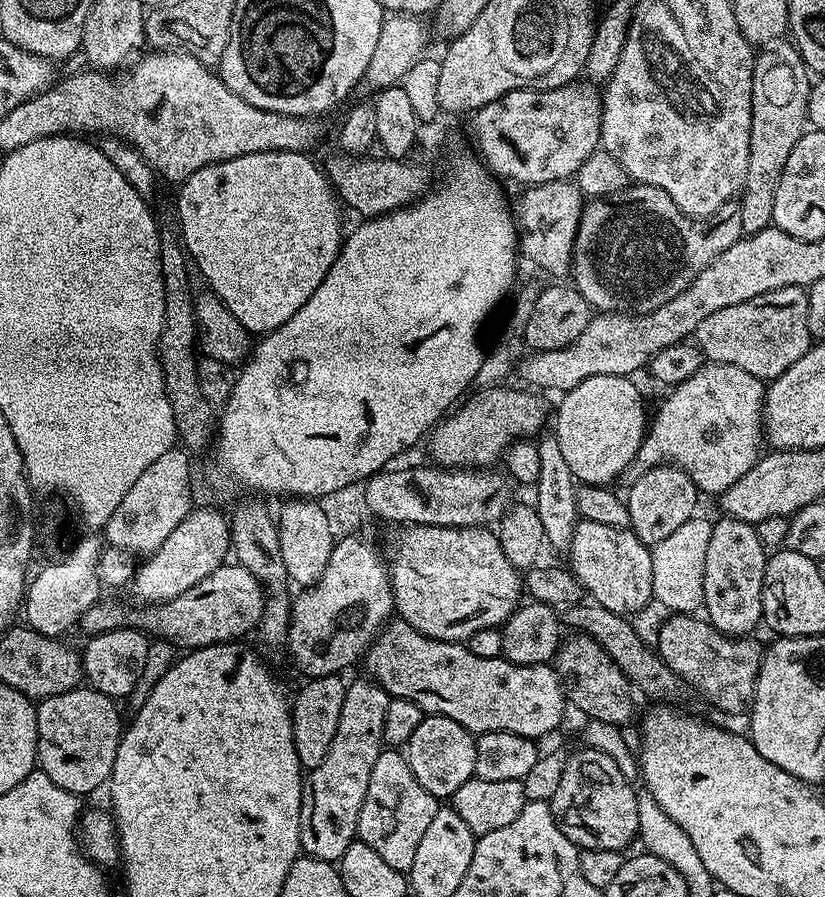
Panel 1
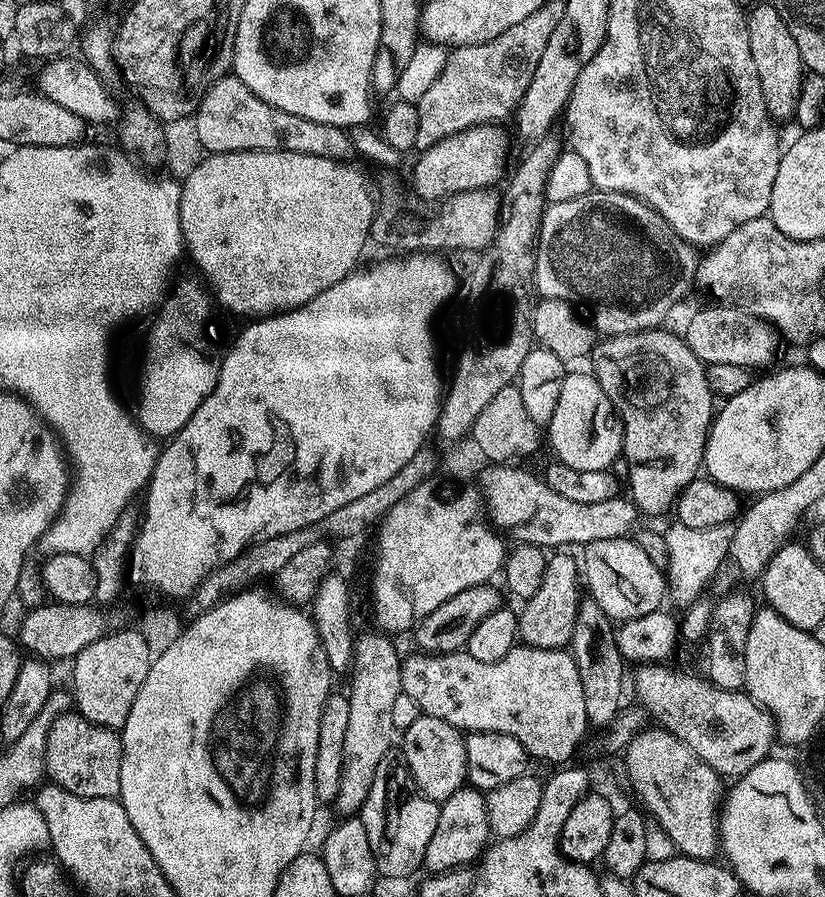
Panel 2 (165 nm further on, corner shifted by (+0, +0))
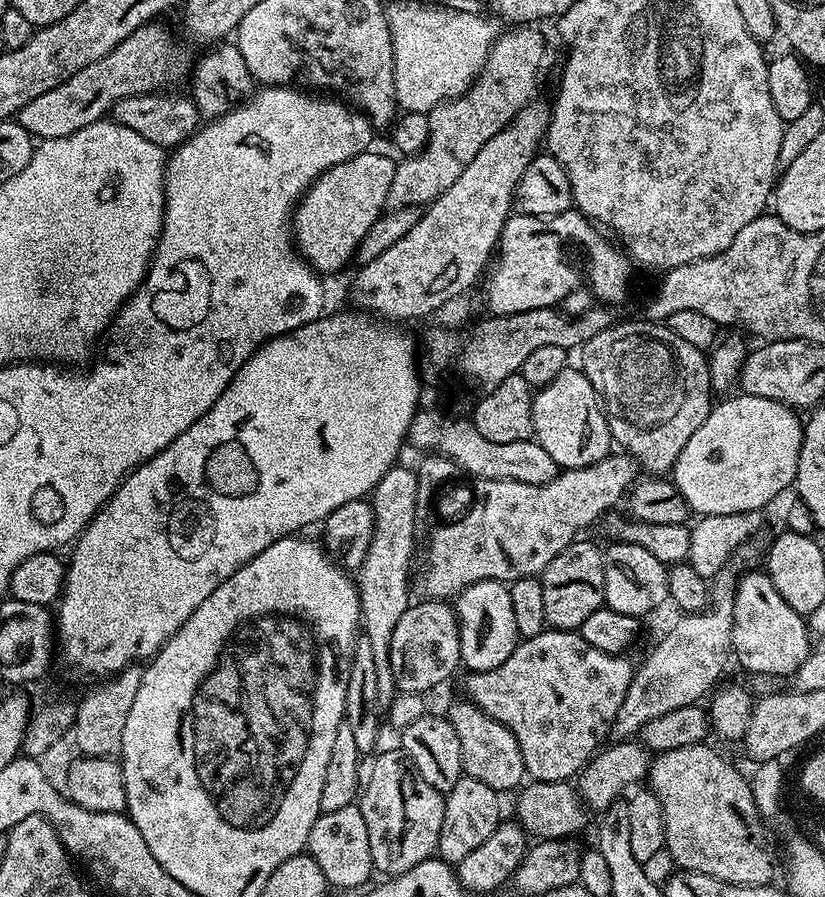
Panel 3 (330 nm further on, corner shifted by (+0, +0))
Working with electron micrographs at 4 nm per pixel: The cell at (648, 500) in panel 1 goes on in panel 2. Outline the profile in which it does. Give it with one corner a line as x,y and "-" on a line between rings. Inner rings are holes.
663,327
650,328
647,332
631,332
630,334
622,334
621,336
610,336
601,339
593,348
590,355
590,362
594,369
596,381
602,386
602,390
610,398
612,407
616,409
616,415
620,417
620,426
624,429
624,447
622,449
623,463
628,463
628,484
626,480
626,488
630,493
630,499
641,513
644,512
648,516
660,516
664,511
671,509
675,505
676,499
682,494
682,490
687,484
697,479
701,475
702,465
704,463
704,447
708,441
708,430
712,426
714,419
714,397
710,386
708,385
708,372
703,360
698,358
698,354
694,354
694,350
690,350
690,346
684,341
683,335
672,332
664,332

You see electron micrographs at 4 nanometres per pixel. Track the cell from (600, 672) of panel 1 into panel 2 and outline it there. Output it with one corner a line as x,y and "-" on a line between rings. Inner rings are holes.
651,726
645,727
643,730
636,733
632,741
628,744
626,751
623,753
622,758
624,758
624,764
628,767
628,780
632,783
632,788
636,791
636,796
653,812
655,823
659,824
662,830
666,830
666,834
670,834
670,842
674,842
677,853
689,856
695,860
712,860
715,857
715,852
717,855
718,852
718,803
722,798
722,788
720,792
720,783
722,783
721,777
716,774
716,772
702,761
701,758
698,758
698,755
695,754
694,749
691,749
690,746
686,746
685,742
679,740
675,737
674,734
667,731
667,729
661,726

